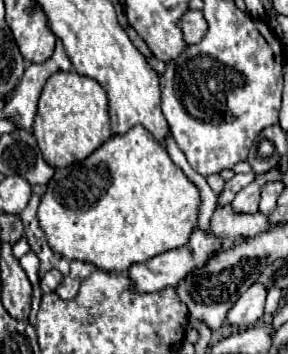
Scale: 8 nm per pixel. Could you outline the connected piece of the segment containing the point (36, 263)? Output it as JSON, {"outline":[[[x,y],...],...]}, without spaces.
{"outline":[[[32,251],[26,253],[24,257],[20,257],[20,265],[24,267],[30,283],[38,283],[38,279],[40,279],[40,275],[38,275],[40,273],[40,259],[36,259],[36,255],[32,255]]]}

